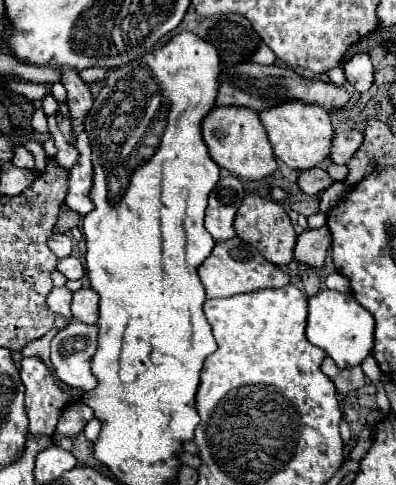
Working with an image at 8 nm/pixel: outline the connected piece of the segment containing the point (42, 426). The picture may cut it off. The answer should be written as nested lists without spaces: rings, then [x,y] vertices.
[[[24,357],[20,377],[26,387],[26,411],[30,417],[30,433],[52,435],[58,423],[58,411],[70,403],[68,395],[54,383],[48,367],[36,357]]]

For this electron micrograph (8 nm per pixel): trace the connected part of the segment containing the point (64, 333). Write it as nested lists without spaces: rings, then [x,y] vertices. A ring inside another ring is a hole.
[[[72,321],[52,339],[50,361],[60,381],[78,391],[90,391],[96,387],[96,379],[90,373],[90,361],[96,353],[96,325],[84,325]]]

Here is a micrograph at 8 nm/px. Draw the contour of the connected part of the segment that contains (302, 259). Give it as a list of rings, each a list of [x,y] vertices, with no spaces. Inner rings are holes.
[[[328,227],[306,229],[298,235],[298,241],[294,247],[294,261],[298,265],[320,269],[324,265],[330,243],[332,243],[332,235]]]

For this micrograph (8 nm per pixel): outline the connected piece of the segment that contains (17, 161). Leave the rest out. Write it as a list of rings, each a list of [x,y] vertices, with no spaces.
[[[16,147],[12,163],[14,163],[16,167],[24,167],[24,169],[34,169],[34,157],[32,157],[32,153],[30,153],[30,151],[26,149],[26,147]]]

